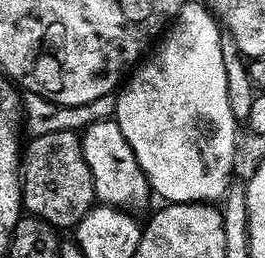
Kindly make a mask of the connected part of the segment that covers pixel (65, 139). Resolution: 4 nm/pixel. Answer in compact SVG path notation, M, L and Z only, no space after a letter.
M60 130L30 136L27 141L20 152L18 170L23 209L29 215L53 224L55 229L73 229L96 204L92 176L84 162L79 133Z

